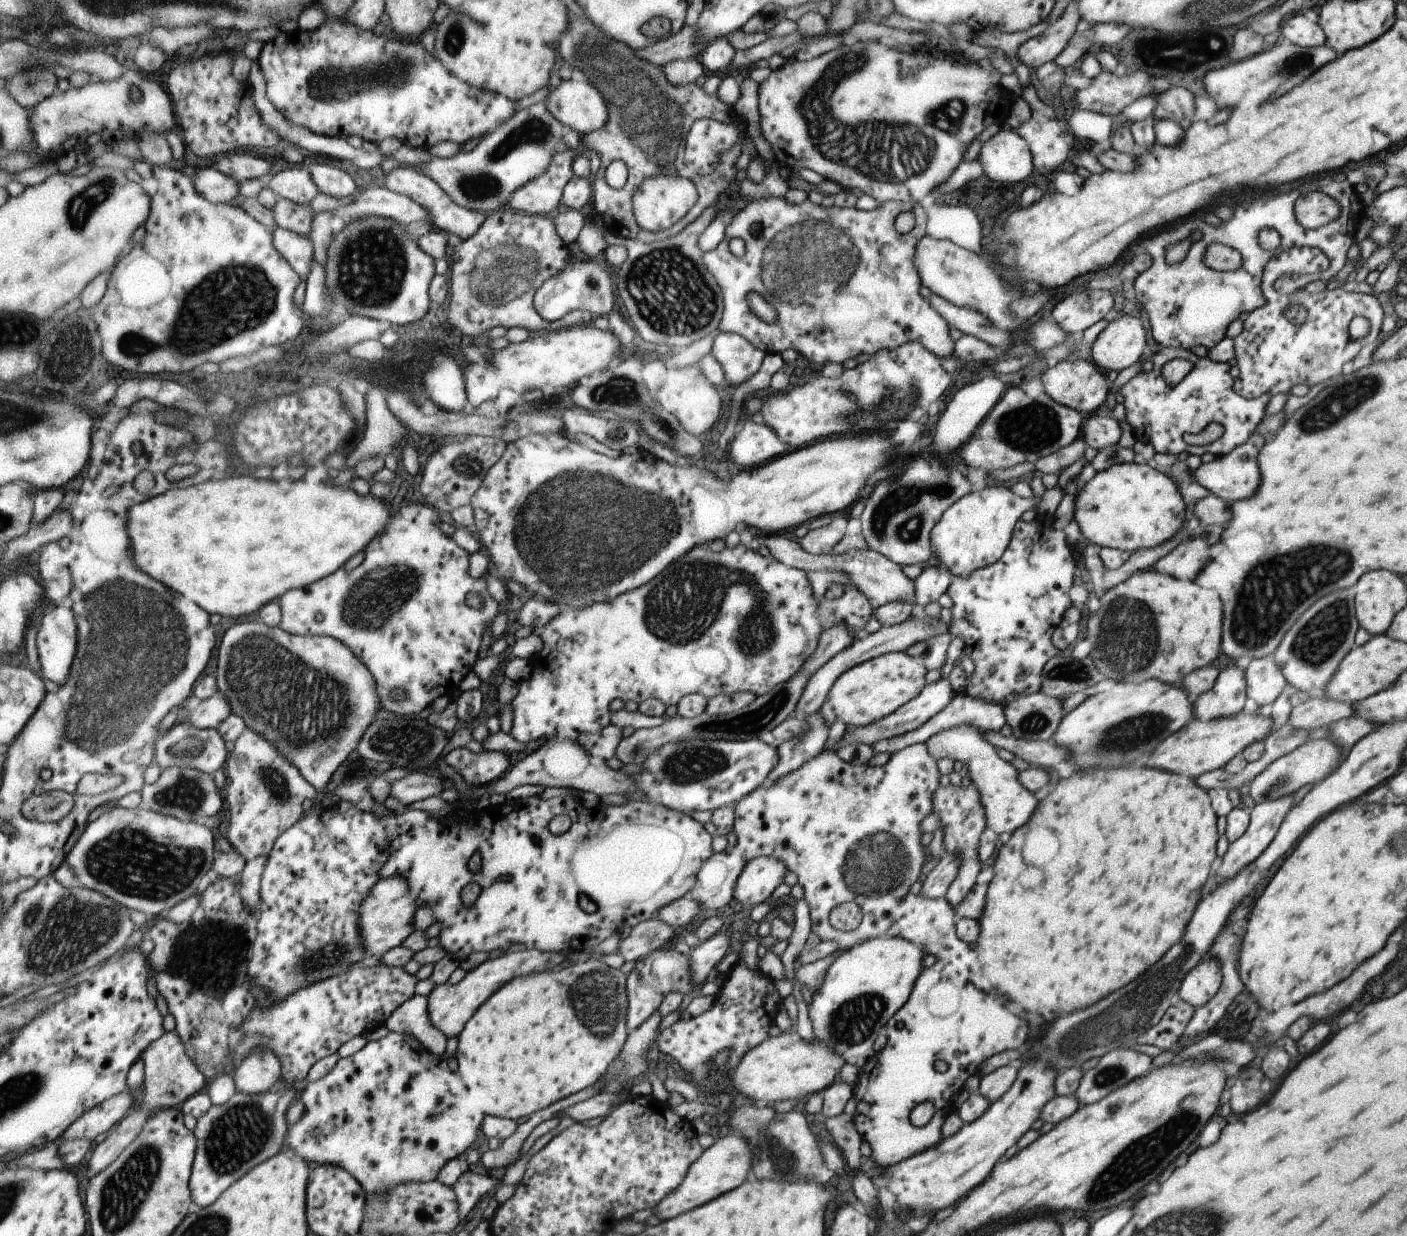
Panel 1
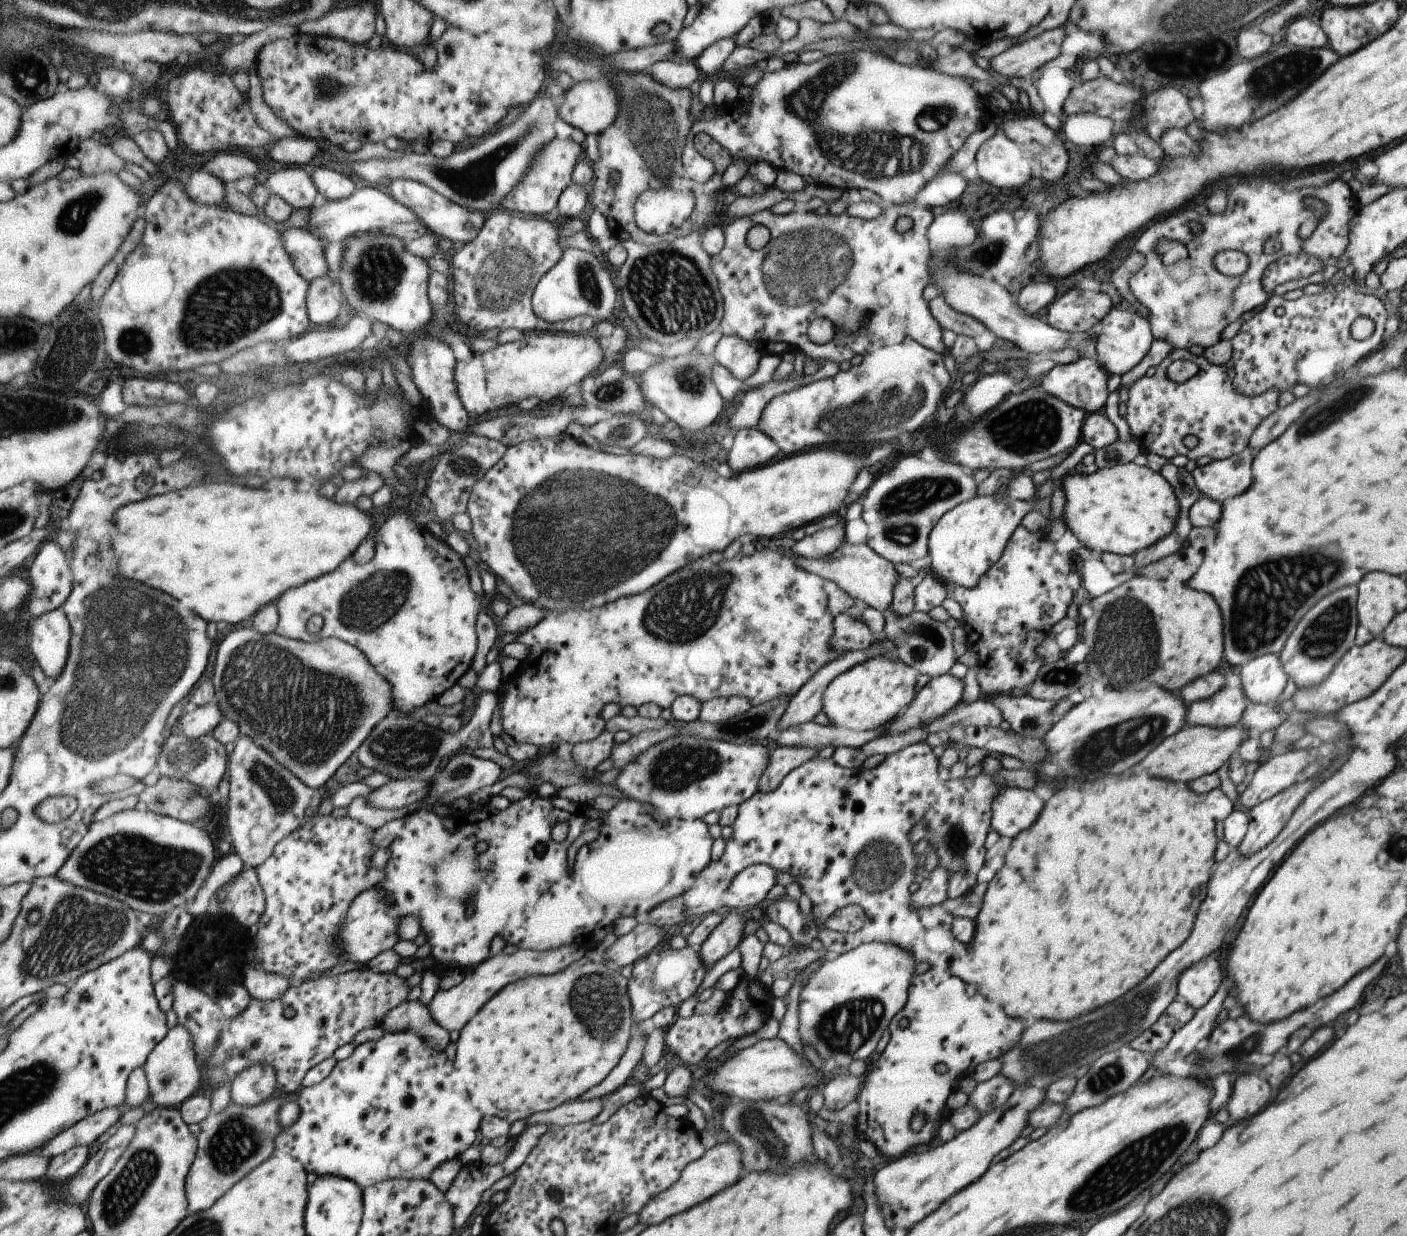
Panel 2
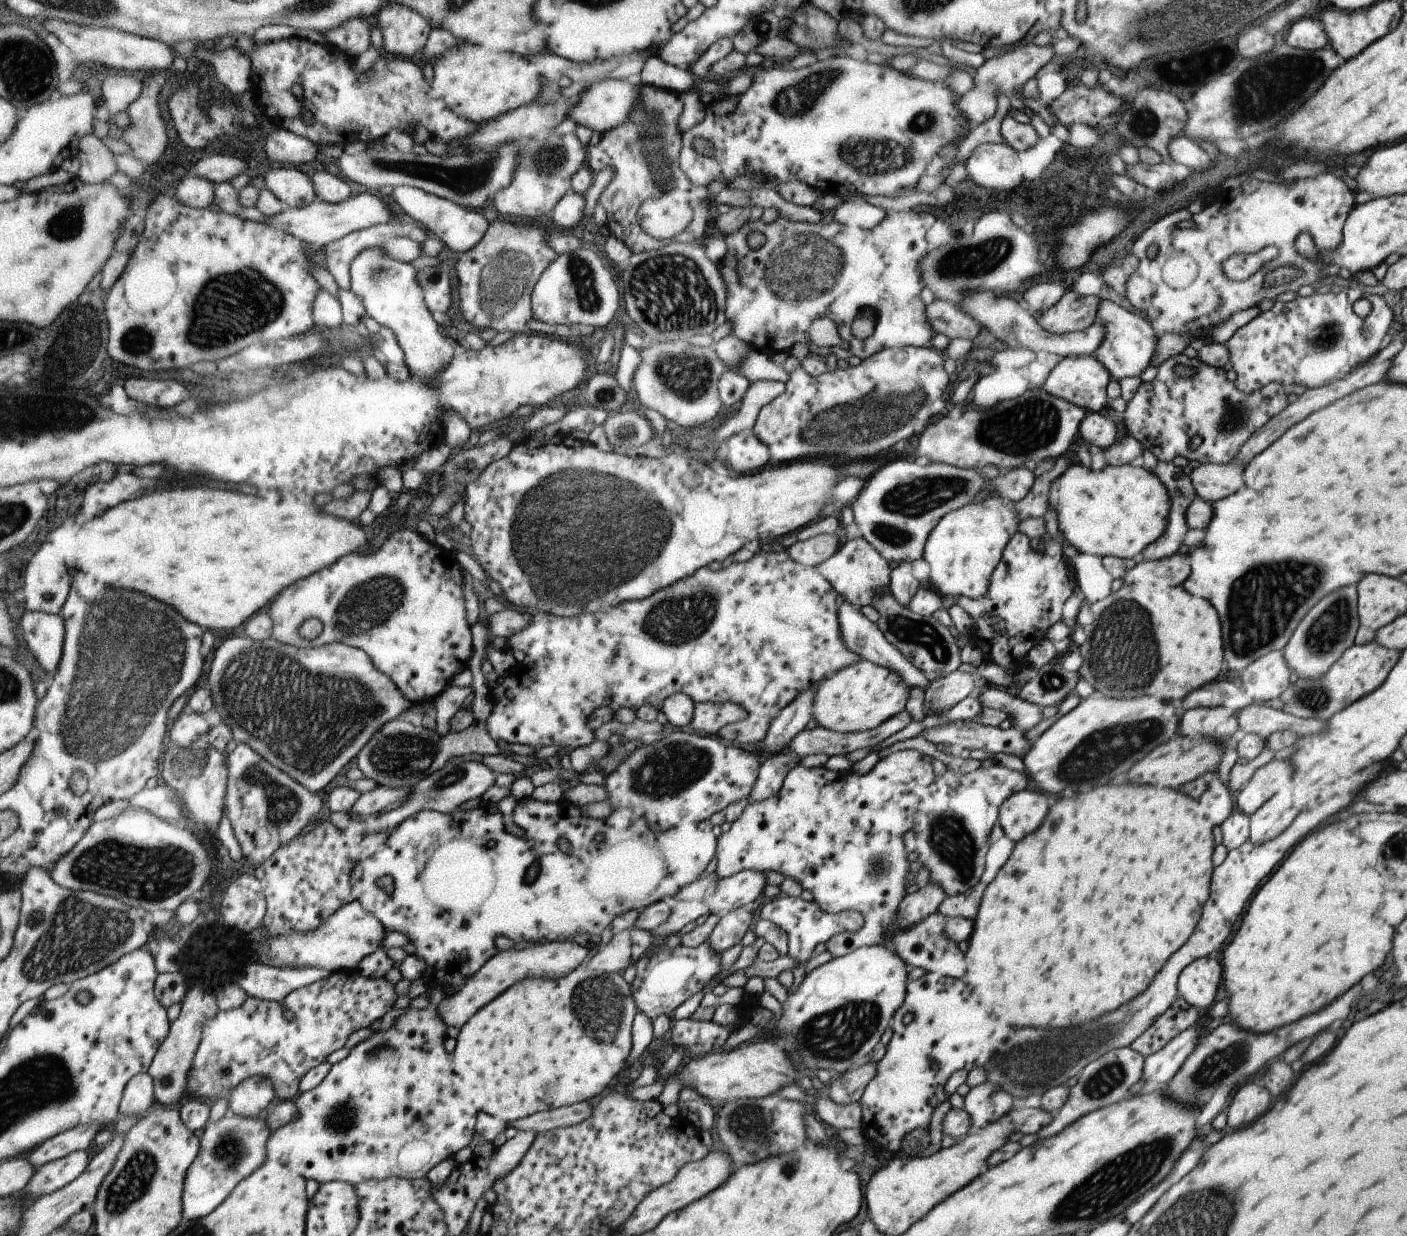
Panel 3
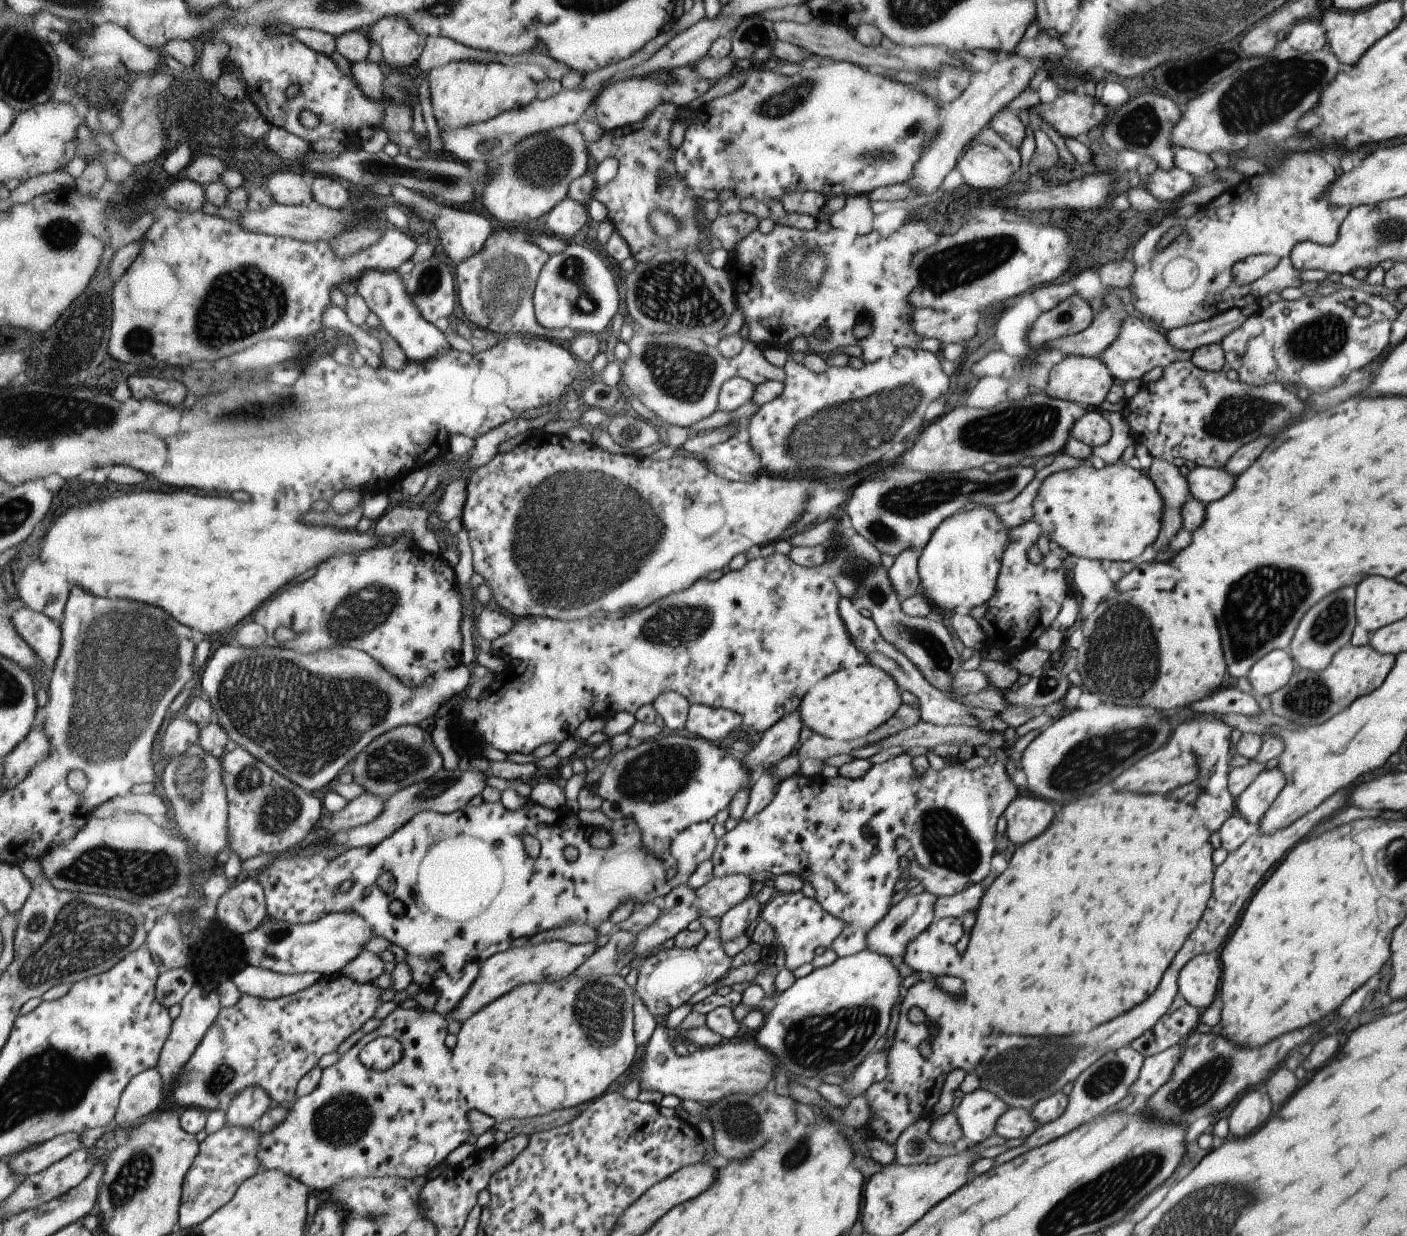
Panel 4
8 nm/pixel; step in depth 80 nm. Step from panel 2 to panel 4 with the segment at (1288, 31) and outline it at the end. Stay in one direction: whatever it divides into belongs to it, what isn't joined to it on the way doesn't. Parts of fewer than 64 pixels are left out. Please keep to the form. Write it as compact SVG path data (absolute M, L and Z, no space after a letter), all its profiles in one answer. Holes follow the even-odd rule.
M1297 21L1286 30L1283 42L1303 53L1314 53L1326 48L1326 36L1321 22Z

